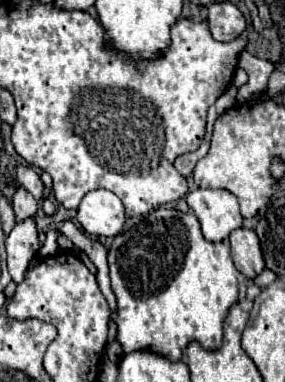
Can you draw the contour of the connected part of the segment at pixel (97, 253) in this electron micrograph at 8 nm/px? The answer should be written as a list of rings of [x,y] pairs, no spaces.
[[[70,220],[62,222],[60,232],[64,236],[68,236],[74,246],[78,246],[81,251],[87,254],[97,269],[96,282],[104,294],[104,298],[108,300],[108,306],[112,310],[112,320],[110,320],[110,330],[108,330],[108,338],[116,340],[116,296],[110,288],[110,278],[108,278],[108,262],[106,262],[106,248],[97,240],[88,238],[82,230],[78,230]]]

